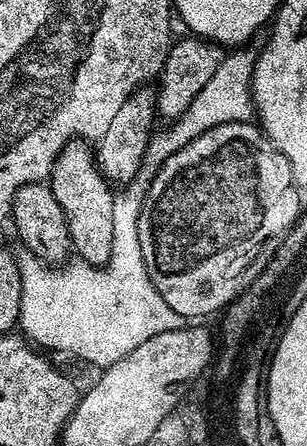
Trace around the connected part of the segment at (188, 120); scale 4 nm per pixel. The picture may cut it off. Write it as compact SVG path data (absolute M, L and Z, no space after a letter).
M233 50L222 59L221 65L211 74L211 82L195 94L195 98L187 110L177 120L172 121L165 129L154 131L149 138L149 145L145 150L145 156L141 159L141 167L137 169L132 180L120 189L113 198L113 245L111 246L111 258L104 267L89 264L80 258L70 259L60 266L42 264L28 254L20 257L21 266L21 322L20 331L26 341L40 346L42 349L50 348L53 352L66 352L69 356L78 356L89 364L94 364L97 370L110 368L119 358L131 354L135 346L143 346L147 338L155 338L155 334L163 334L167 330L175 330L182 327L183 318L163 302L163 294L155 290L151 278L147 274L147 266L143 262L143 254L140 248L139 218L141 217L141 205L145 202L145 193L149 190L149 182L161 168L161 163L171 154L175 154L187 142L199 138L207 130L215 126L223 126L227 122L252 121L255 116L253 103L253 62L254 57L248 56L245 50Z

